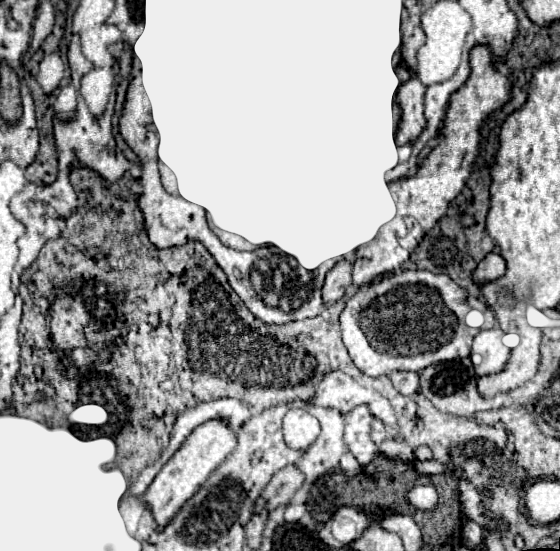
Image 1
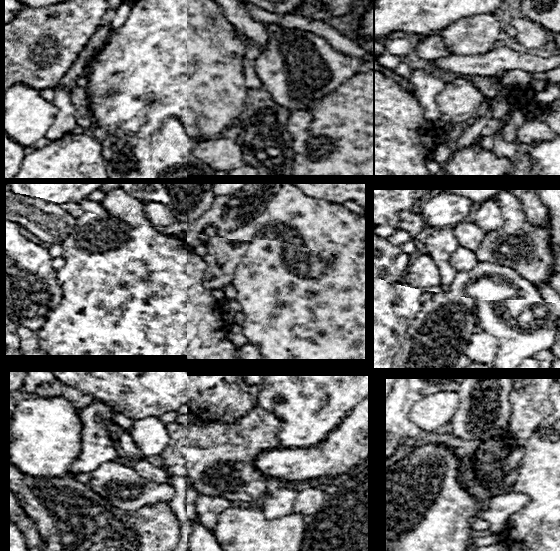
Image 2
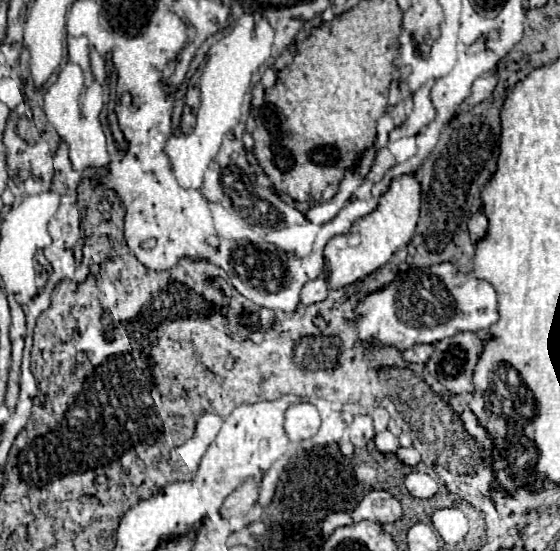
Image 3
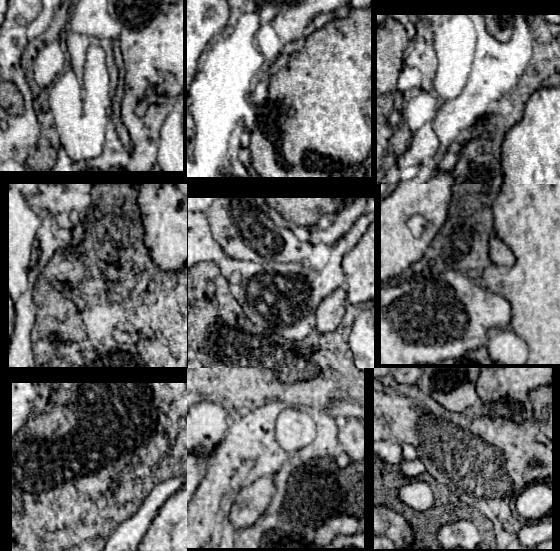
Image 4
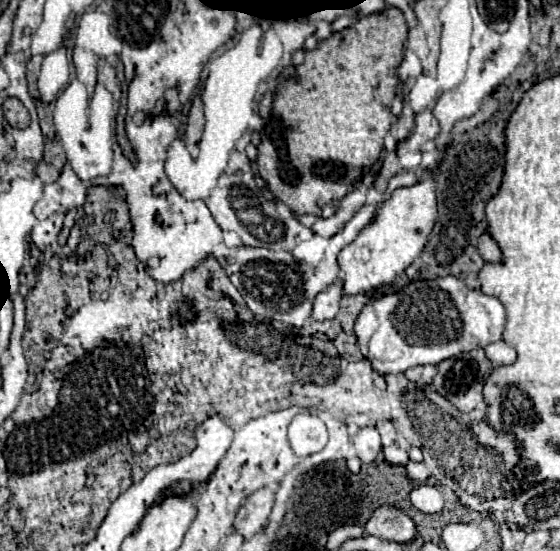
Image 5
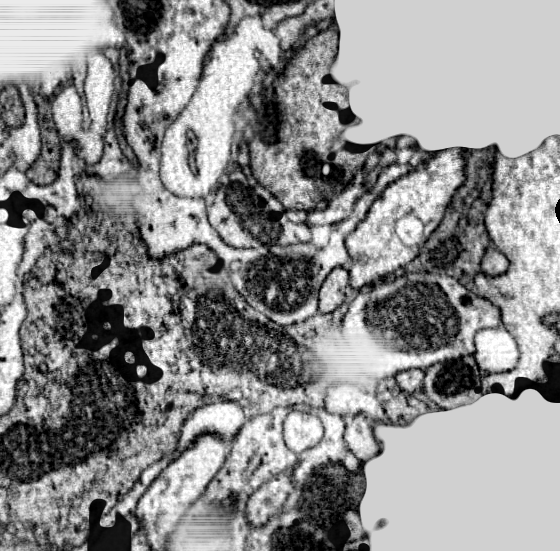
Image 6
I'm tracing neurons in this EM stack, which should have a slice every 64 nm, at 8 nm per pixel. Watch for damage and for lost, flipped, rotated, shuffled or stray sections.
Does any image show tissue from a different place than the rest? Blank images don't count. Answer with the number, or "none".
2

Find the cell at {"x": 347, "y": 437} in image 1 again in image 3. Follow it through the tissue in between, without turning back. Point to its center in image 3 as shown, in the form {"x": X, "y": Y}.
{"x": 362, "y": 429}

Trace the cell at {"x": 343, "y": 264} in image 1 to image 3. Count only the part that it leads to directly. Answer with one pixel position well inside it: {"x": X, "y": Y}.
{"x": 316, "y": 291}

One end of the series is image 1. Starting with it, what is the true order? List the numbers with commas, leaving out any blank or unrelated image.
1, 6, 4, 5, 3

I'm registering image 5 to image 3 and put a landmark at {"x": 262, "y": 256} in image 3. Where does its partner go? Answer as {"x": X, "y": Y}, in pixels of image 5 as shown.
{"x": 271, "y": 272}

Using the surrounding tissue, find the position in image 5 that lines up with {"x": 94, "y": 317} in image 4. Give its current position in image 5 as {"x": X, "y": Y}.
{"x": 85, "y": 317}

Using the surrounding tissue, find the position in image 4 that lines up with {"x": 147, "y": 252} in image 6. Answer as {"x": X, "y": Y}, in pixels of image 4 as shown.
{"x": 156, "y": 252}

